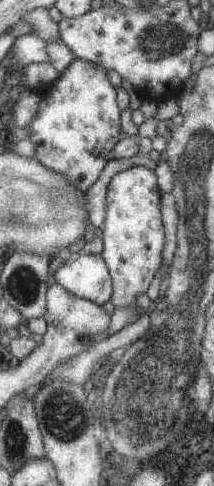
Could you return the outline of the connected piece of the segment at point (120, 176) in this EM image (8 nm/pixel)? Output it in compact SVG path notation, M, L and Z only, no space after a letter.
M141 166L118 172L109 181L105 197L105 220L98 234L103 240L103 250L99 256L112 282L110 302L114 308L135 310L135 299L147 291L161 266L165 239L159 210L160 196L154 171Z

